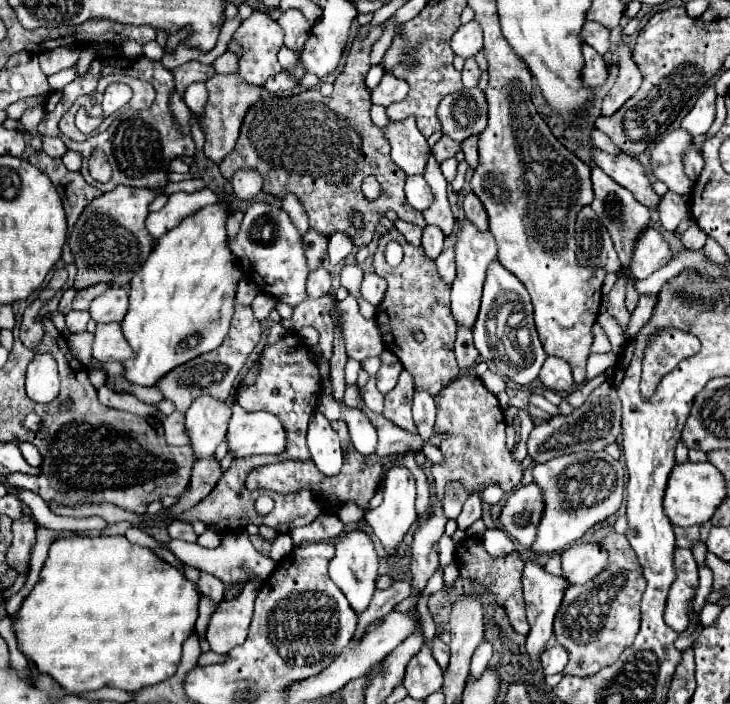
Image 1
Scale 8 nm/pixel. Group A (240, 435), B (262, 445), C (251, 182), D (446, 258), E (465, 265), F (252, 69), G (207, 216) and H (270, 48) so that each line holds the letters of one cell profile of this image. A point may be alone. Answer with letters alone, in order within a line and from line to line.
A B
C
D
E
F H
G

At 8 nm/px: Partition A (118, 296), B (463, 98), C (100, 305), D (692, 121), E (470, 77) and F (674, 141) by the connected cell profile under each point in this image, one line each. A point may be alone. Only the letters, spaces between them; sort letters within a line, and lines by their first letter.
A C
B
D
E
F

